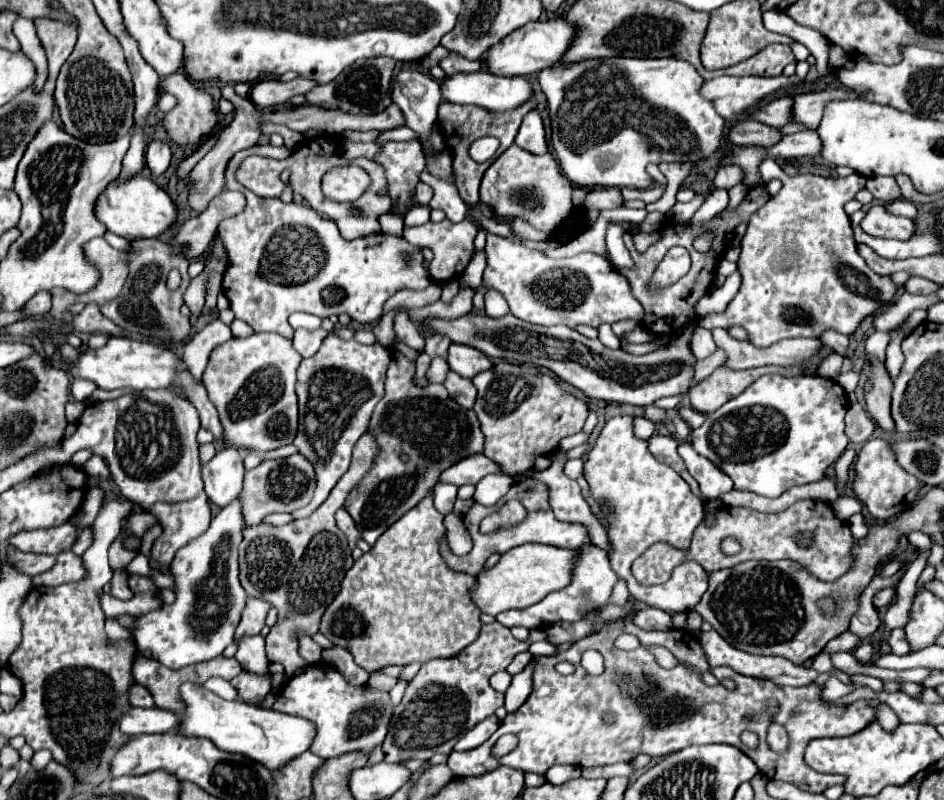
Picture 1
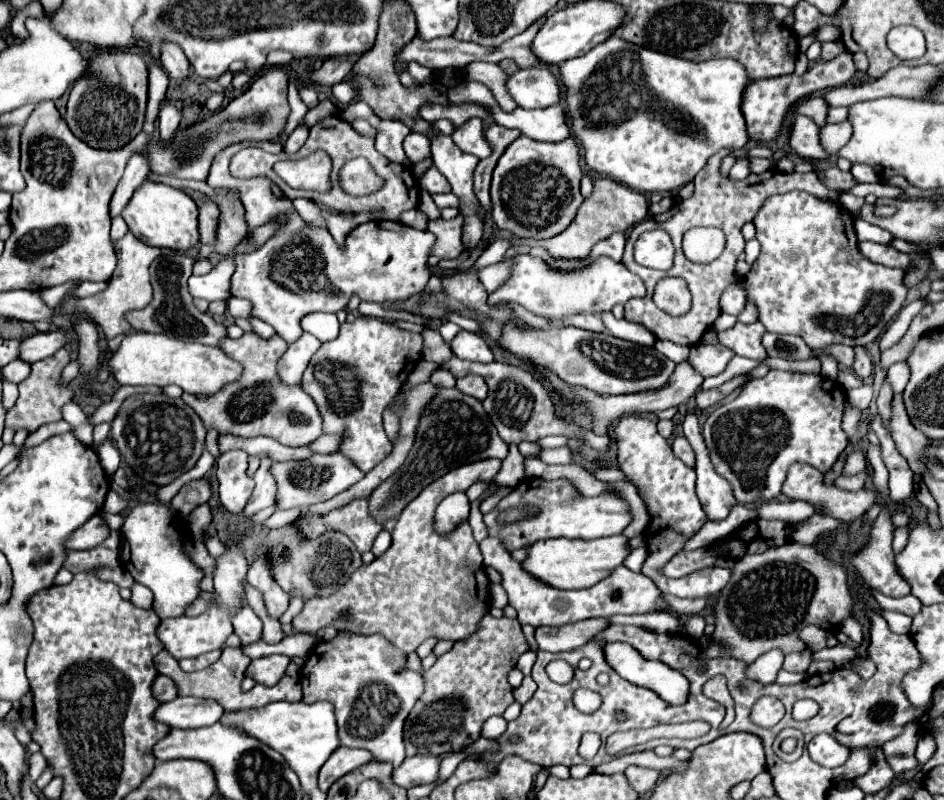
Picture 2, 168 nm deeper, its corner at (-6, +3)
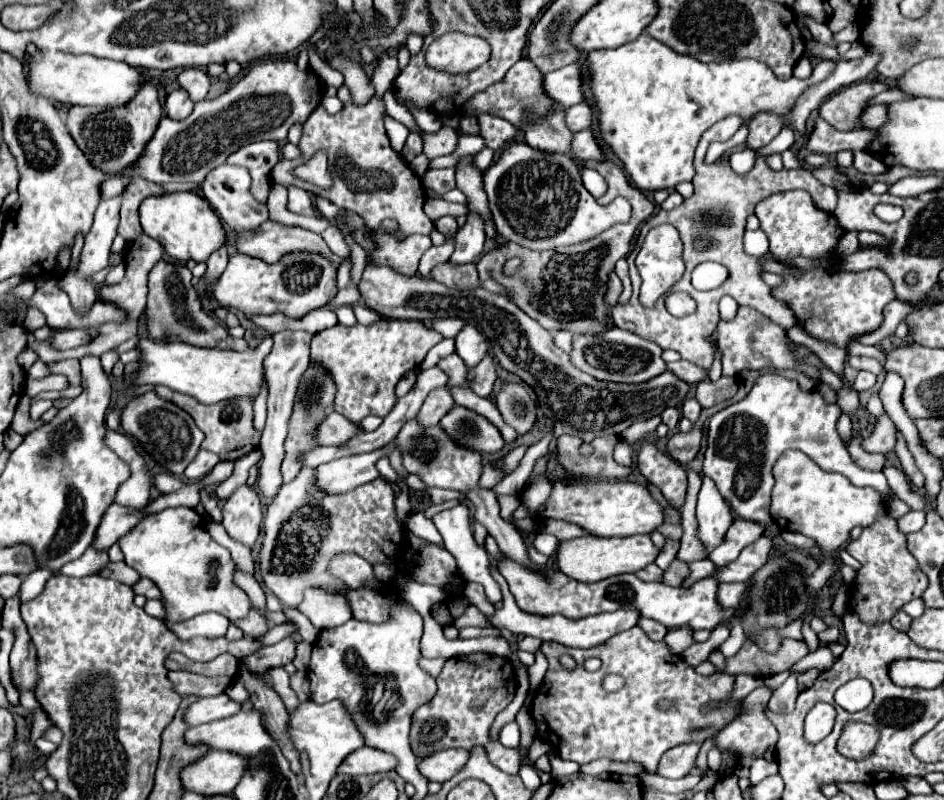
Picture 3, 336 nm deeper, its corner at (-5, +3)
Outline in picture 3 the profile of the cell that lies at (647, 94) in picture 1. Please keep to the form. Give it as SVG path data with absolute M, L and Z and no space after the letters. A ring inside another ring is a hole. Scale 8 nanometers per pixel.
M643 32L639 36L639 40L627 42L619 48L589 52L587 62L589 62L587 68L589 68L591 90L595 96L595 108L599 110L601 138L605 140L607 146L611 146L611 150L617 154L617 158L627 168L635 186L641 190L663 190L663 188L671 190L679 182L693 180L695 148L697 148L701 134L707 128L711 128L715 122L719 122L731 114L739 114L745 120L749 120L755 112L773 112L773 114L787 116L789 110L793 108L795 100L809 86L825 80L835 68L833 60L821 60L807 80L799 80L794 76L789 80L779 80L773 74L773 70L767 68L767 64L763 64L759 60L733 58L733 60L725 60L721 64L717 64L717 62L703 64L693 56L677 54L675 50L667 48L667 44L661 44L659 40L651 38L647 32Z

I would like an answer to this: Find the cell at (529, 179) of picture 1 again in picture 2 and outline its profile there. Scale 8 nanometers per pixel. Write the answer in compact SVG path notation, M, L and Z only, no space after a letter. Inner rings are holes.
M526 136L518 140L518 162L510 164L496 164L490 196L492 196L492 220L500 230L508 230L518 238L550 238L560 234L576 214L576 208L582 204L580 194L580 146L574 138L566 138L556 144L536 142Z

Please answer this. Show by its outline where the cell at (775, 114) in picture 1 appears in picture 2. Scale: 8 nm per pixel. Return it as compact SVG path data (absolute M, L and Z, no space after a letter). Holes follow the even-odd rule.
M812 96L812 98L802 100L802 102L796 106L796 114L808 116L808 118L812 118L818 126L824 126L824 122L826 122L826 114L828 114L828 106L824 104L822 98Z

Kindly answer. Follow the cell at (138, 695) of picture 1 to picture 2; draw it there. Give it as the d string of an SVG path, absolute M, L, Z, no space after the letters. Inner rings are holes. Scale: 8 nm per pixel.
M156 676L154 684L152 684L152 696L160 702L170 702L178 696L176 686L172 684L172 680L168 680L168 676Z

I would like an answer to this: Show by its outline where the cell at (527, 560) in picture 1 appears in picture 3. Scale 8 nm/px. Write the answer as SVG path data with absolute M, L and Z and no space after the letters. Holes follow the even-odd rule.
M649 534L643 536L627 536L627 538L599 538L599 536L583 536L575 540L567 540L559 544L557 550L557 570L579 580L579 582L599 582L625 572L639 572L647 564L653 564L659 556L661 548L657 548Z

